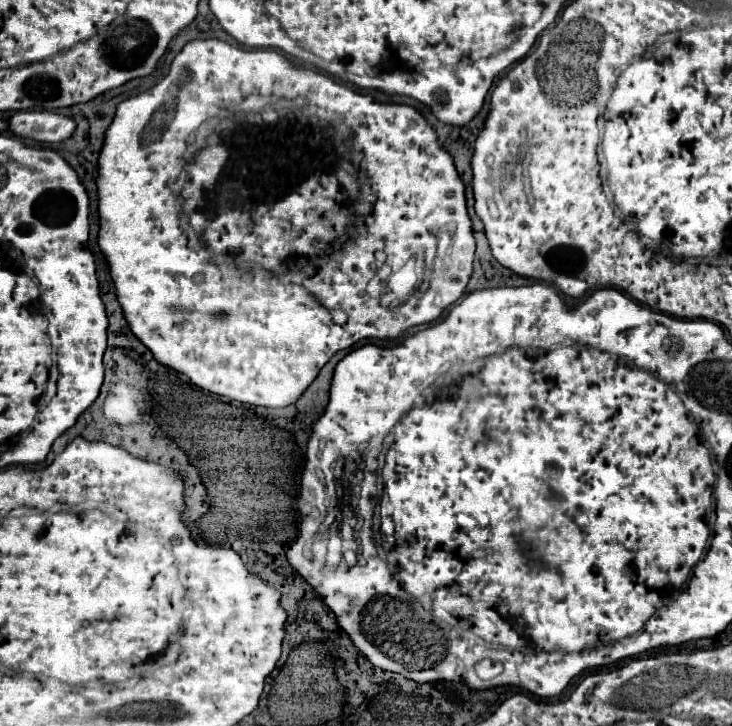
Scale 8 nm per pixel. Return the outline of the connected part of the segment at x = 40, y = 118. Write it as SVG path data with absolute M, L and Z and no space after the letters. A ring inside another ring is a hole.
M16 112L10 118L10 130L18 136L36 140L36 142L62 142L72 136L76 122L68 116L56 112Z

